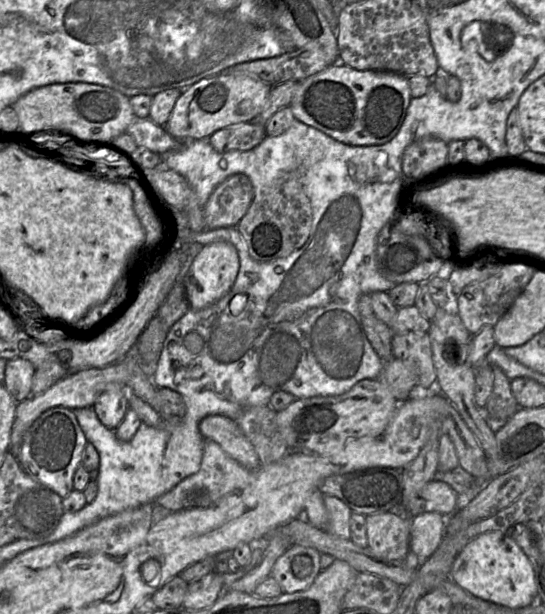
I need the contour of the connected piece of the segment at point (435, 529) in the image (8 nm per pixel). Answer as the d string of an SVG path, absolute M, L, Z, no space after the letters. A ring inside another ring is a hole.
M437 512L420 513L410 518L410 551L416 554L419 565L440 545L446 526L446 517Z

